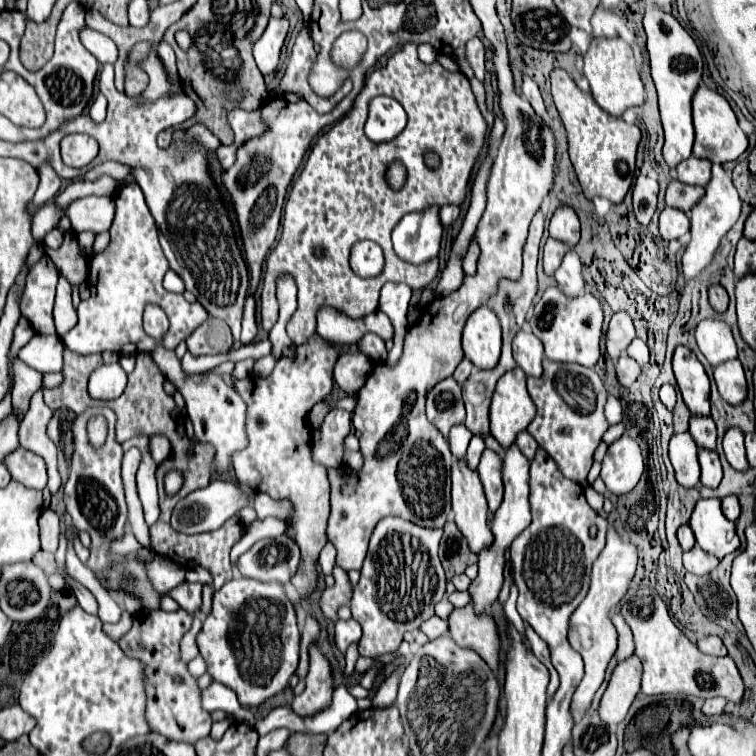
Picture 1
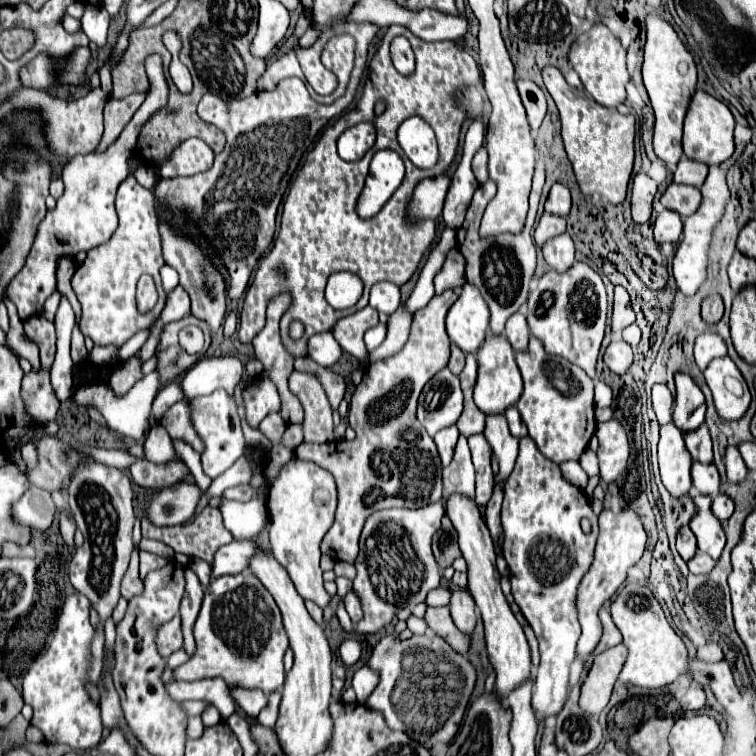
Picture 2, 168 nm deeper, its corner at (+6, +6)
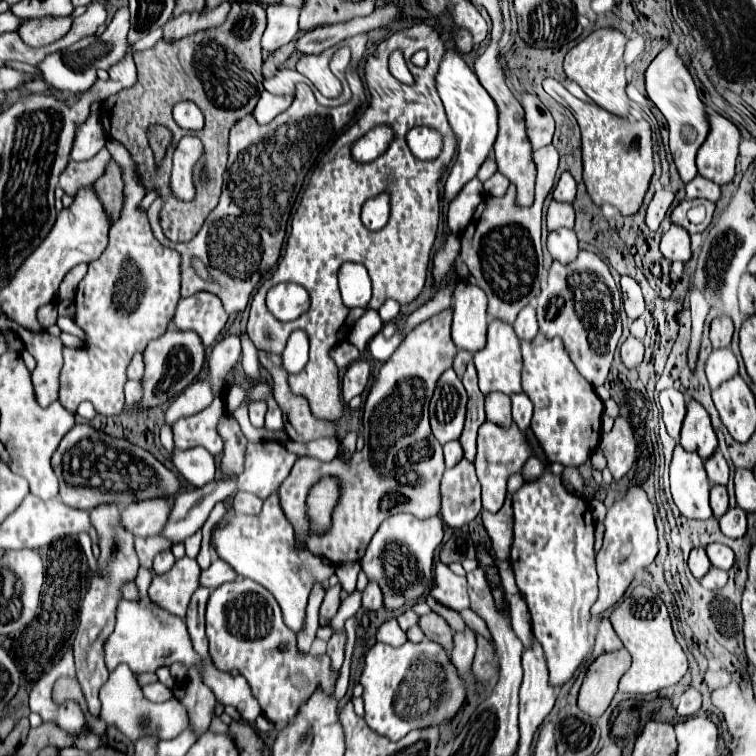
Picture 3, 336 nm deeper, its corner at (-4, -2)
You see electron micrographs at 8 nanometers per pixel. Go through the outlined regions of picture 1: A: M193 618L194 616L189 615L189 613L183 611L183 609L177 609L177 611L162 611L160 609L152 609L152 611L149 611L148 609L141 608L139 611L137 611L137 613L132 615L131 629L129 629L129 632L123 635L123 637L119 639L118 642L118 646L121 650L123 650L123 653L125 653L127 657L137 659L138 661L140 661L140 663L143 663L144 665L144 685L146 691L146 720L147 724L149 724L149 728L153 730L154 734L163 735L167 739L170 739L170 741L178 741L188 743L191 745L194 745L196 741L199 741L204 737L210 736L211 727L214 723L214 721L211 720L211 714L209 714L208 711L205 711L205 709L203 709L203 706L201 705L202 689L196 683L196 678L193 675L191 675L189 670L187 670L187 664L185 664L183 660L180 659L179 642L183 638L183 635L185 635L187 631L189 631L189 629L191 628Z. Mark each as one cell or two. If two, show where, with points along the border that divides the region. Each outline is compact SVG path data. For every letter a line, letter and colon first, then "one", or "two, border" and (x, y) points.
A: one

